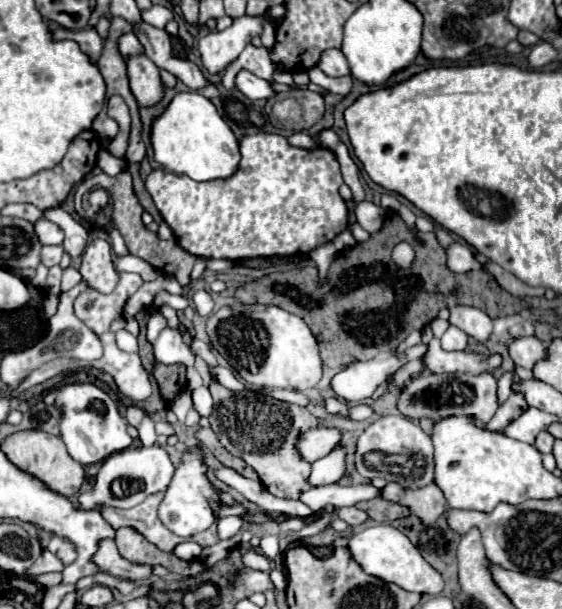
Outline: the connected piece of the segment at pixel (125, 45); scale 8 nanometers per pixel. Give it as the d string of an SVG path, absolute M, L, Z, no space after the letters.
M123 33L119 39L117 39L117 45L119 45L119 53L123 57L127 55L137 55L137 53L143 53L141 49L141 43L137 41L137 37L133 33Z

